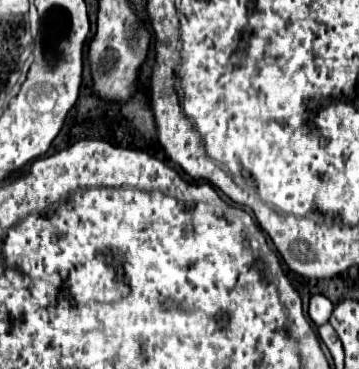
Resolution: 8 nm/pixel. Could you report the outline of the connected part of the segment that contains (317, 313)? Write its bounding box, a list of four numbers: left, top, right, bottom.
[309,295,333,325]

